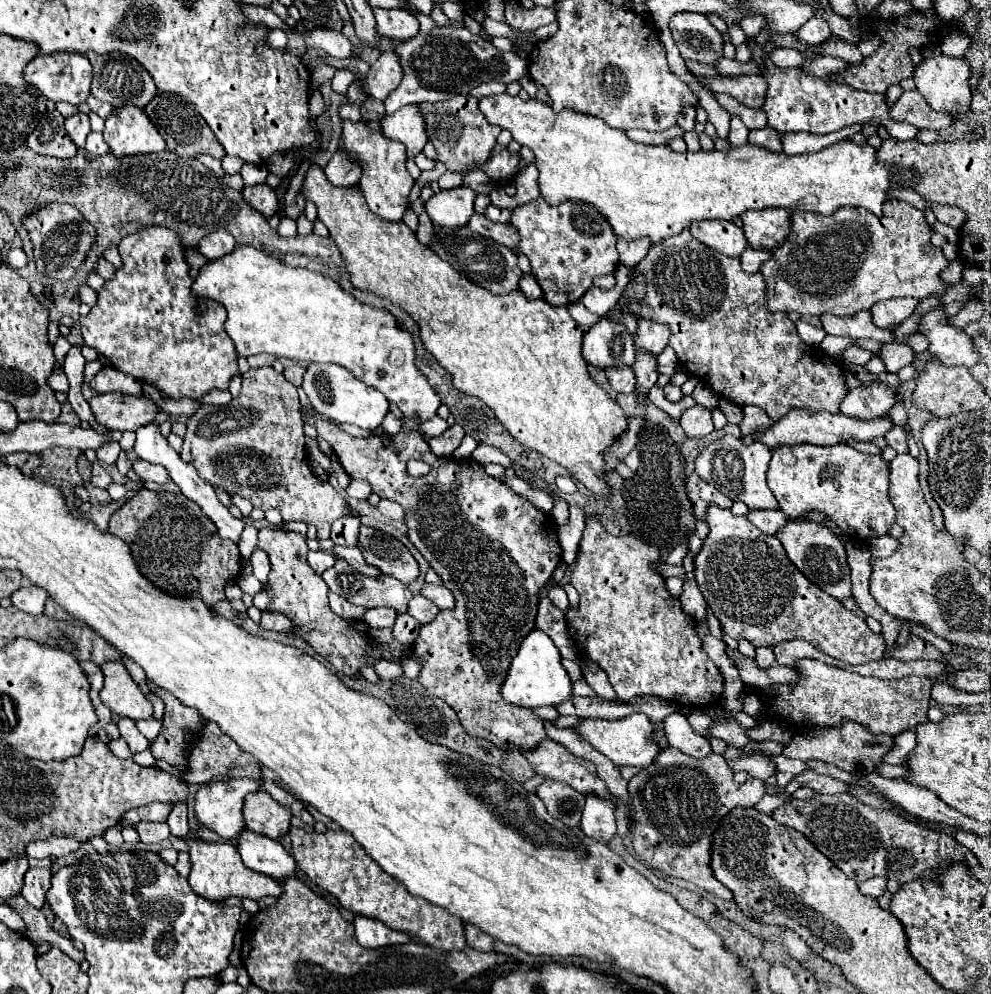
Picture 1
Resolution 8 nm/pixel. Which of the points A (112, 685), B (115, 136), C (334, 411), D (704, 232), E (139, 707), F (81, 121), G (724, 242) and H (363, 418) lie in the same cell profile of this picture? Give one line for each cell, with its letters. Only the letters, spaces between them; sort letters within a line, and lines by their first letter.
A E
B
C H
D G
F

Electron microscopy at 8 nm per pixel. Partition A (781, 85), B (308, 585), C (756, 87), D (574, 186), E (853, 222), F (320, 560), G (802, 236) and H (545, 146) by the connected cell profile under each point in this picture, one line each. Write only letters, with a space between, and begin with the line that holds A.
A
B
C
D H
E G
F

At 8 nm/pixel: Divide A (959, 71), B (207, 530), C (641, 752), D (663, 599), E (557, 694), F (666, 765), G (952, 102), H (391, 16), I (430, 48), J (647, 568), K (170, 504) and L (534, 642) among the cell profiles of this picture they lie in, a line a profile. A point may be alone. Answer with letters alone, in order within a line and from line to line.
A G
B K
C
D J
E L
F
H
I

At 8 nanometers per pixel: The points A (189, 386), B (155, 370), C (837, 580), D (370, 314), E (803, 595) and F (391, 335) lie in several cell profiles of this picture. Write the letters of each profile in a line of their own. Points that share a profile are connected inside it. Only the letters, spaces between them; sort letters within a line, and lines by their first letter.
A B
C
D F
E

